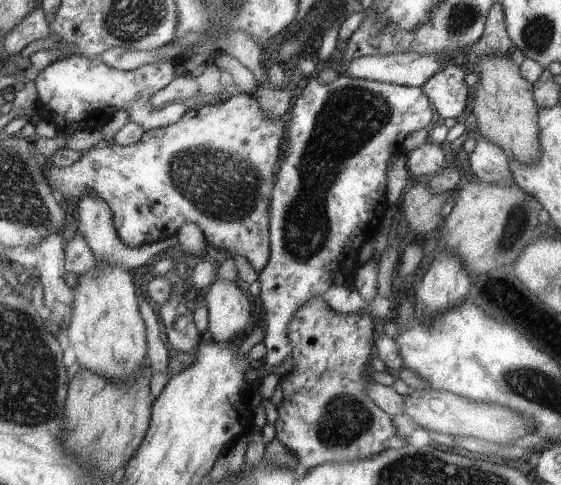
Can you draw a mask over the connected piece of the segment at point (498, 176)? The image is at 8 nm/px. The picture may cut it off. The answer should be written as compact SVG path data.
M478 137L475 150L470 154L470 176L488 184L513 183L511 161L506 152L486 138Z

